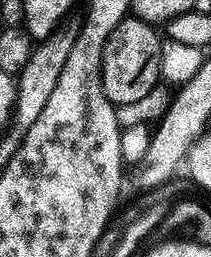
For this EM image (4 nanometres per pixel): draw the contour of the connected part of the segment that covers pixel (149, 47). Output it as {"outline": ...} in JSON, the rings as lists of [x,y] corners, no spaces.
{"outline":[[[129,16],[120,23],[104,45],[104,55],[100,64],[100,87],[113,106],[133,104],[161,81],[160,50],[162,38],[156,35],[157,27]]]}

